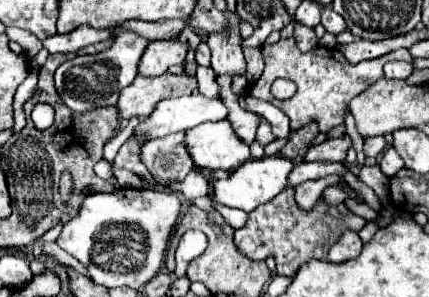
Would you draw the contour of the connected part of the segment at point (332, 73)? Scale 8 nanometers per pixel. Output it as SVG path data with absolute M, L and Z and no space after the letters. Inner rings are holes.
M293 36L281 38L277 44L263 44L263 56L265 56L265 70L263 70L261 78L247 88L247 94L257 98L257 100L271 102L279 110L283 110L287 114L287 118L291 120L291 130L297 130L297 128L305 126L307 122L315 120L315 122L319 122L321 132L329 132L331 128L335 128L343 122L345 106L351 102L351 98L359 96L363 90L367 90L371 84L375 84L377 80L381 80L385 76L383 74L385 62L389 62L389 60L411 62L413 60L409 50L395 50L395 52L389 52L385 56L373 58L369 62L351 64L351 62L347 62L347 58L339 50L335 50L335 54L333 54L333 50L319 48L319 50L305 54L305 52L297 50ZM277 78L287 78L287 80L293 80L297 84L297 92L293 96L293 102L281 102L281 100L275 100L271 96L269 88Z

